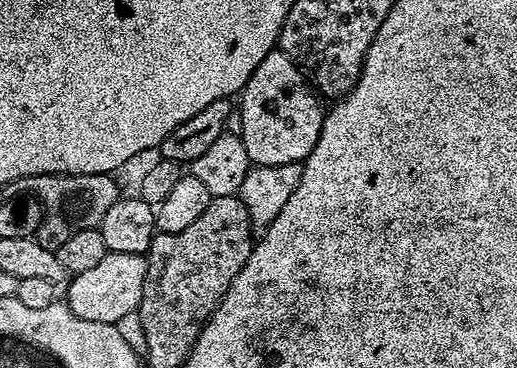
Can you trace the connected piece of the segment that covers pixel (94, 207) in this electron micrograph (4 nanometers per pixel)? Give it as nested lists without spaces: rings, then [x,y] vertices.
[[[47,173],[41,177],[25,177],[23,188],[29,189],[31,196],[38,202],[42,216],[38,237],[41,242],[55,247],[66,243],[72,233],[95,229],[102,223],[106,211],[114,207],[122,194],[112,175],[70,175],[69,173]]]

